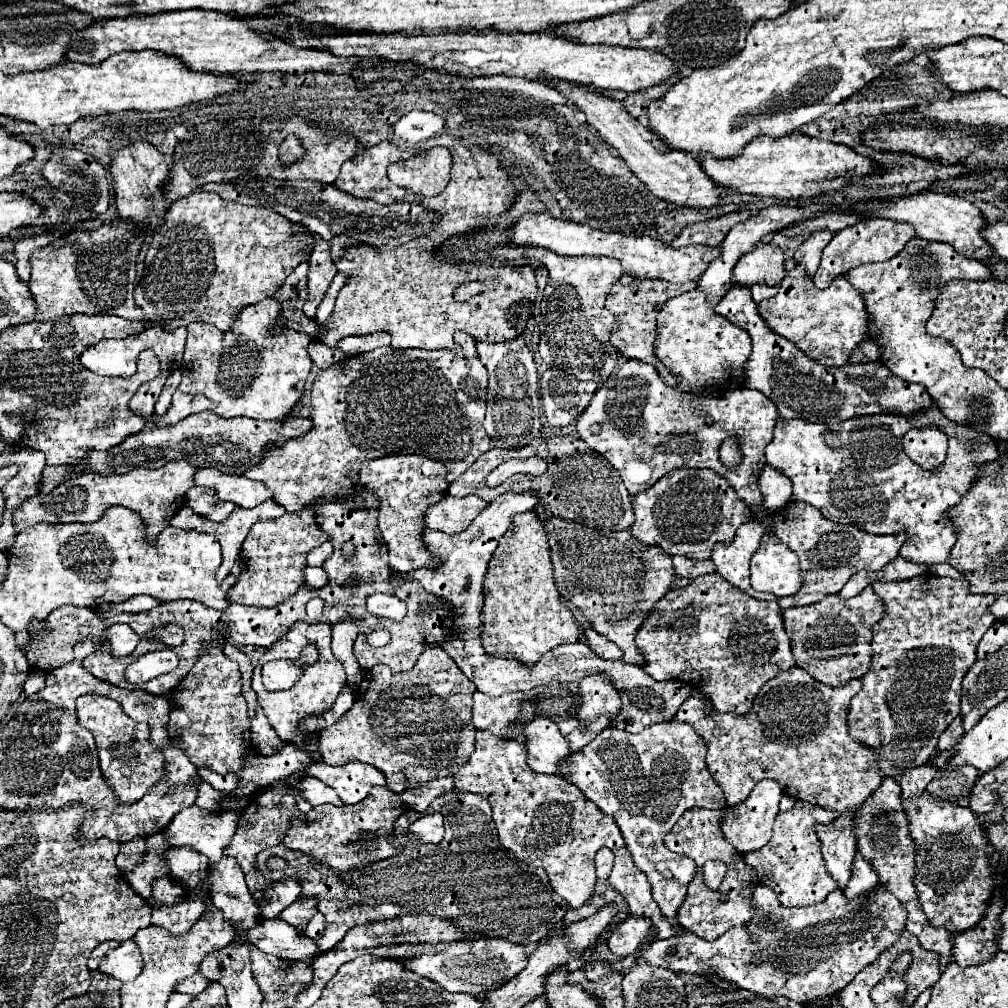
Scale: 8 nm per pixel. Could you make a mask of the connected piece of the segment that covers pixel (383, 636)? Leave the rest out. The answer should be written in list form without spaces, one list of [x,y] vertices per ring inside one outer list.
[[[375,629],[367,635],[369,645],[387,645],[389,643],[389,631],[387,629]]]

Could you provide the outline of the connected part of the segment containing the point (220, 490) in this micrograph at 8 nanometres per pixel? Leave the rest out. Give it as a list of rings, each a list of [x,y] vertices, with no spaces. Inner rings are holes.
[[[199,469],[193,475],[195,485],[213,489],[221,501],[233,501],[239,507],[257,507],[259,503],[273,499],[271,491],[267,491],[265,483],[247,479],[243,475],[223,475],[217,469]]]

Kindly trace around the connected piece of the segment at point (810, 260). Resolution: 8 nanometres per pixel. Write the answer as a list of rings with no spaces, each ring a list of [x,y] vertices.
[[[817,231],[817,233],[813,233],[795,251],[795,263],[803,263],[807,267],[807,273],[815,275],[815,271],[819,267],[819,261],[821,261],[821,251],[833,239],[833,235],[835,233],[831,233],[831,231]]]

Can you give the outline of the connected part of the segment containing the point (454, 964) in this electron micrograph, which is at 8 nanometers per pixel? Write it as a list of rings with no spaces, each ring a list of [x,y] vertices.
[[[477,939],[477,941],[457,941],[457,943],[437,943],[437,945],[417,945],[417,955],[405,961],[409,971],[421,977],[433,979],[443,989],[453,993],[469,993],[483,999],[495,987],[511,981],[527,965],[527,955],[523,945],[511,943],[507,939]]]

